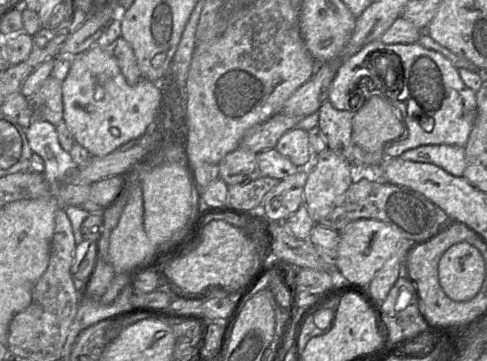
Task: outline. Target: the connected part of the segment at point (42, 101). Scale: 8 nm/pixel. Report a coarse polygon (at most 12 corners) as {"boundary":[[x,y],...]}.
{"boundary":[[48,77],[28,99],[33,119],[63,120],[62,81]]}

